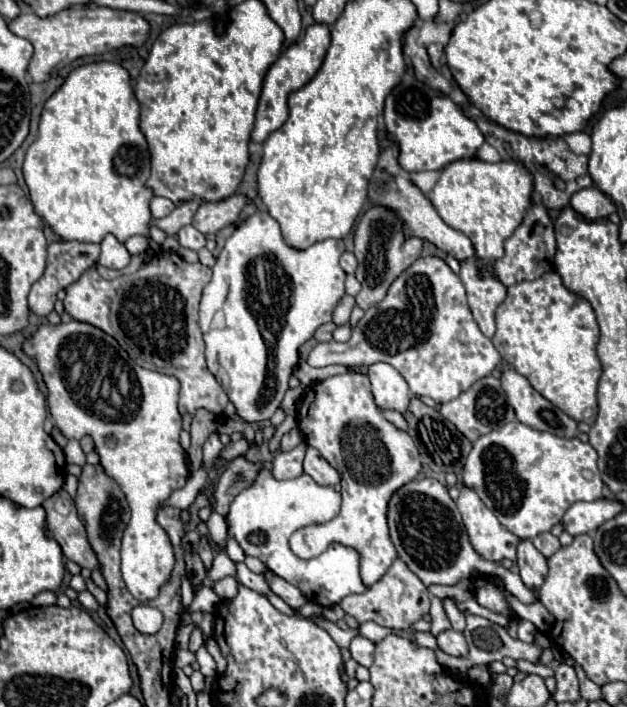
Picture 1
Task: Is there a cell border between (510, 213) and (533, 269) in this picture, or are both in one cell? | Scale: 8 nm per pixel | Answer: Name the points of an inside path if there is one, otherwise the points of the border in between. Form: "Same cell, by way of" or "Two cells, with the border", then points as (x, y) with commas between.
Two cells, with the border (491, 263), (503, 257), (505, 241), (523, 222), (524, 214), (531, 206), (533, 199)

